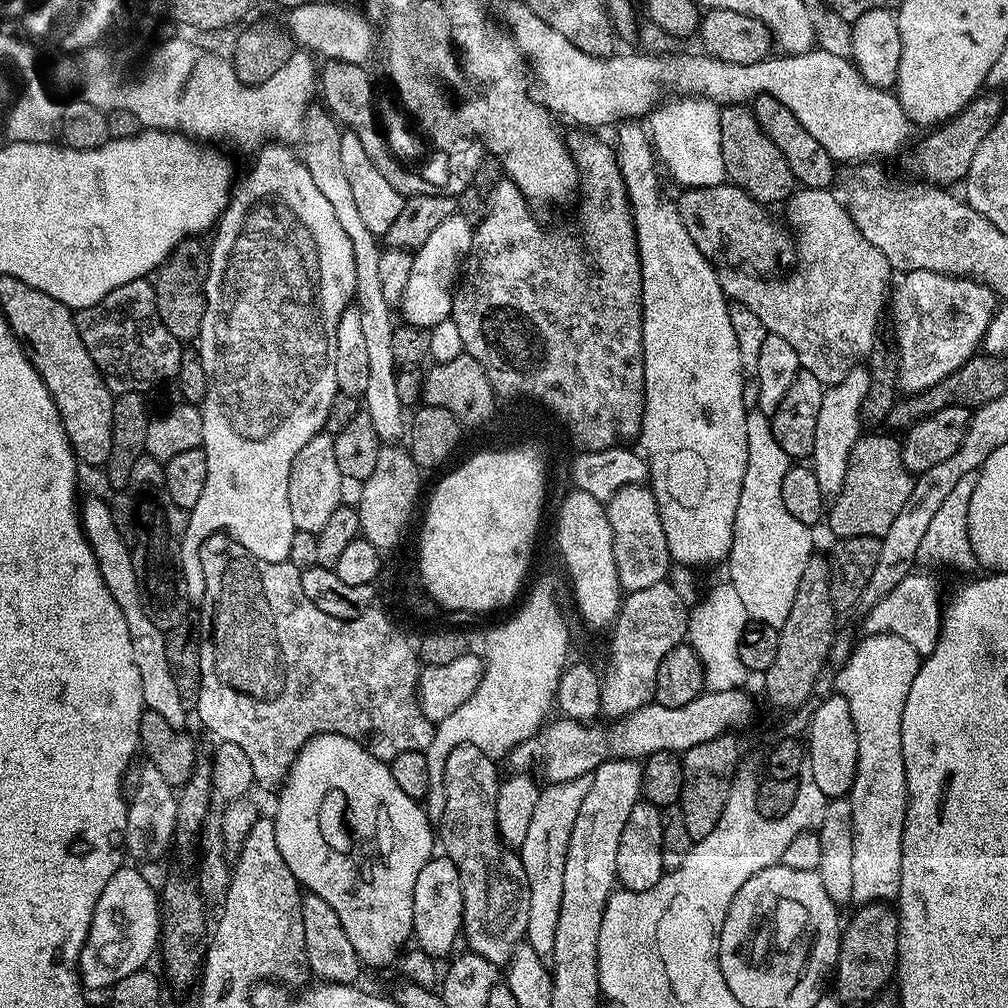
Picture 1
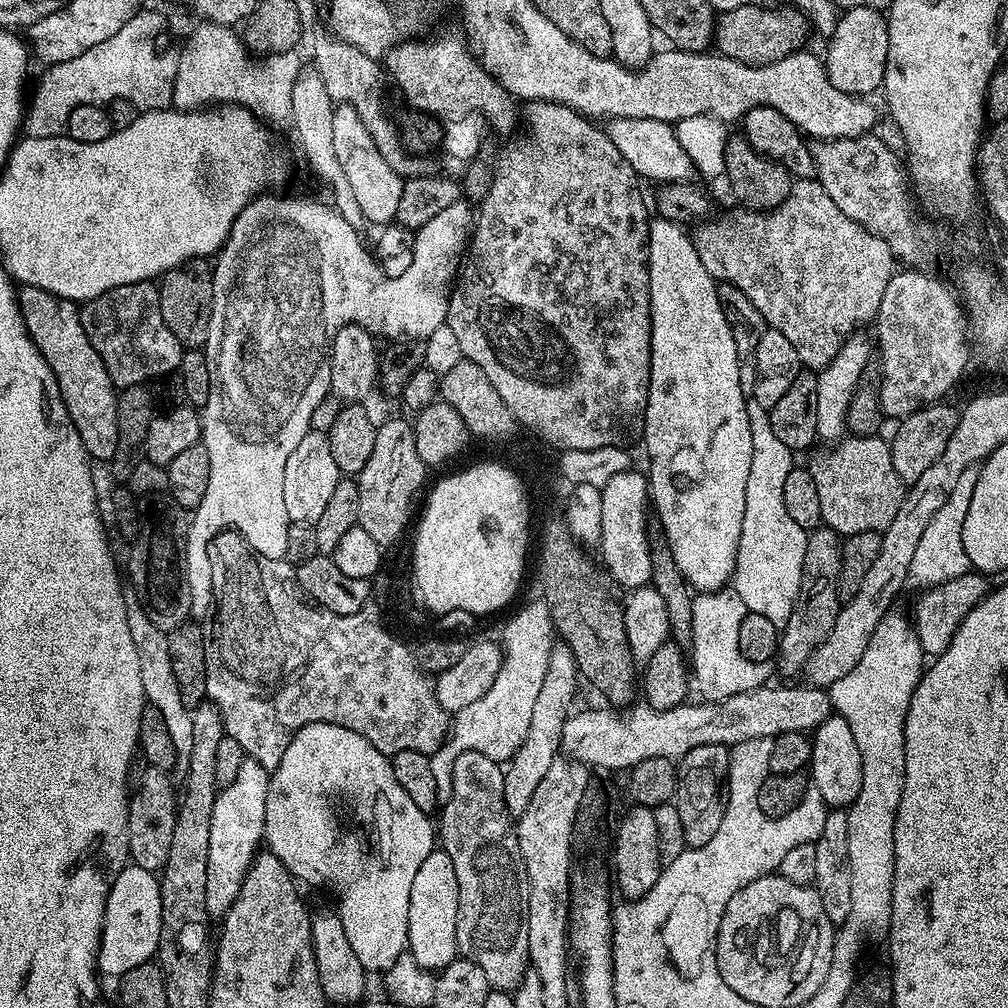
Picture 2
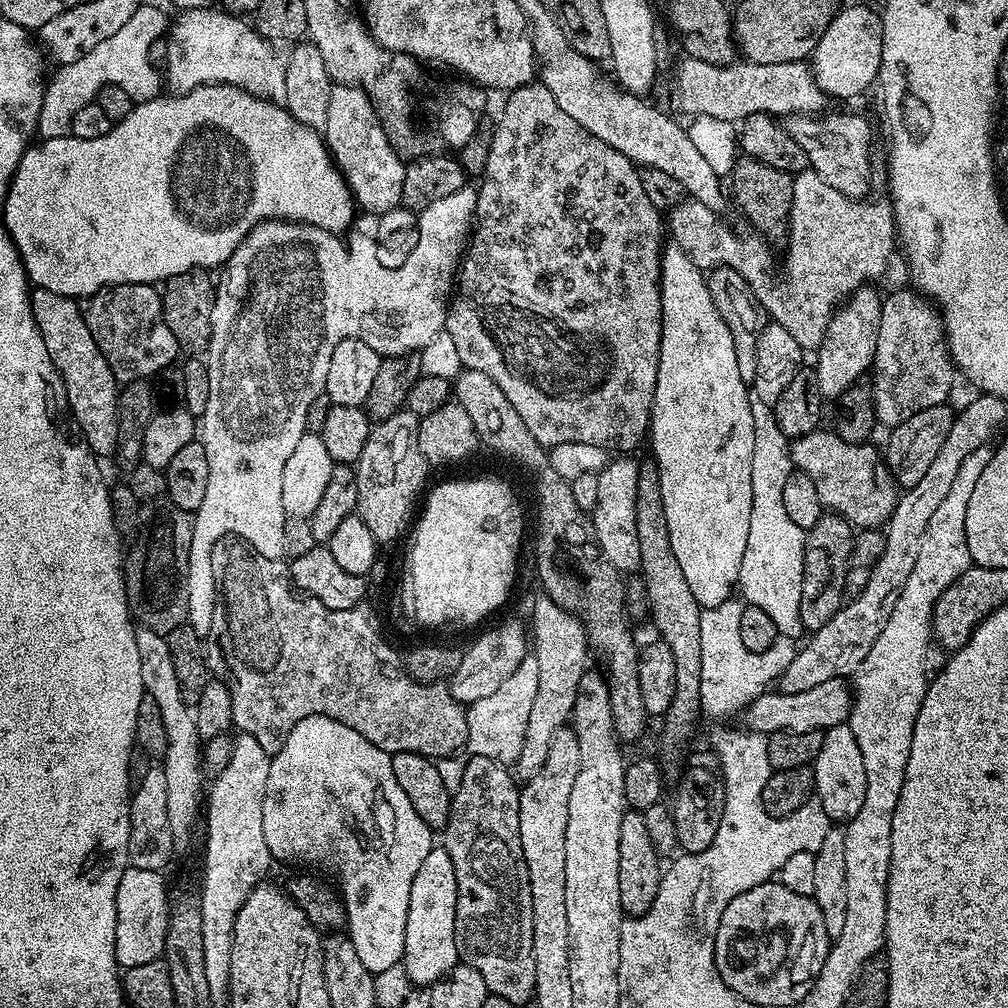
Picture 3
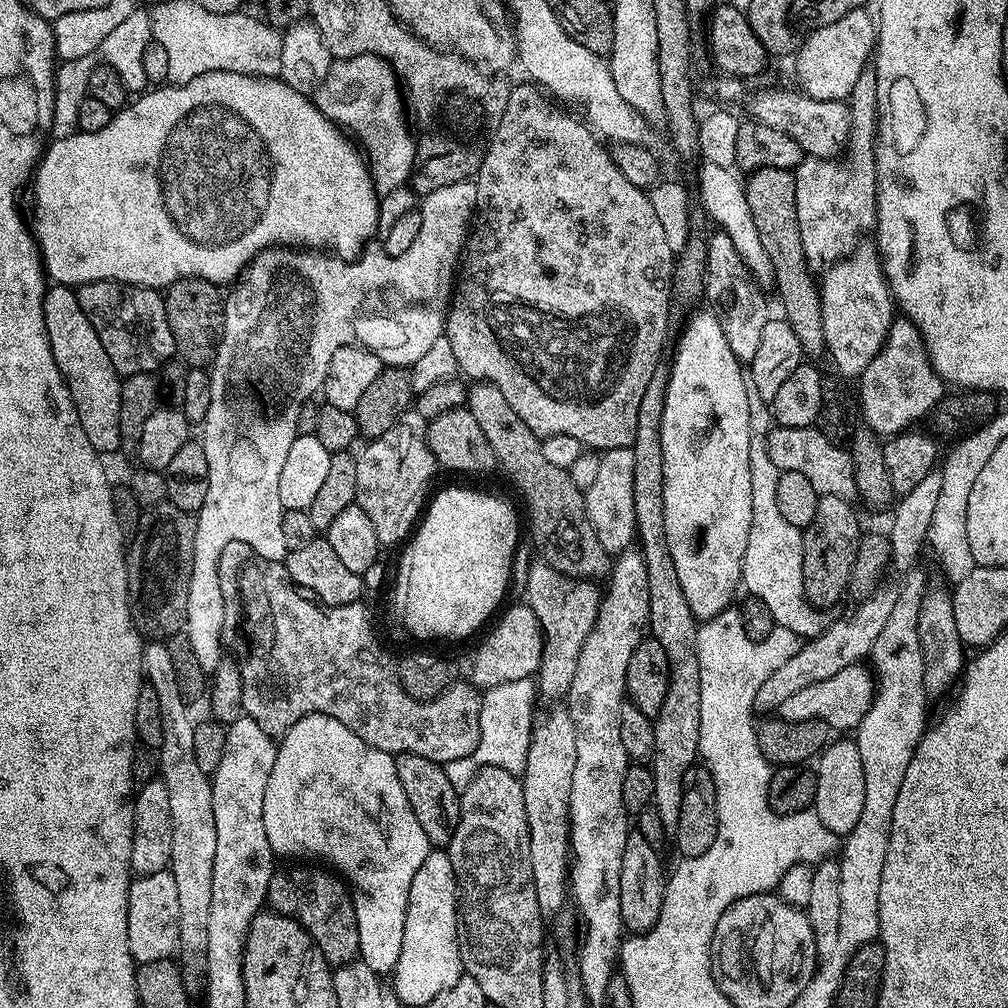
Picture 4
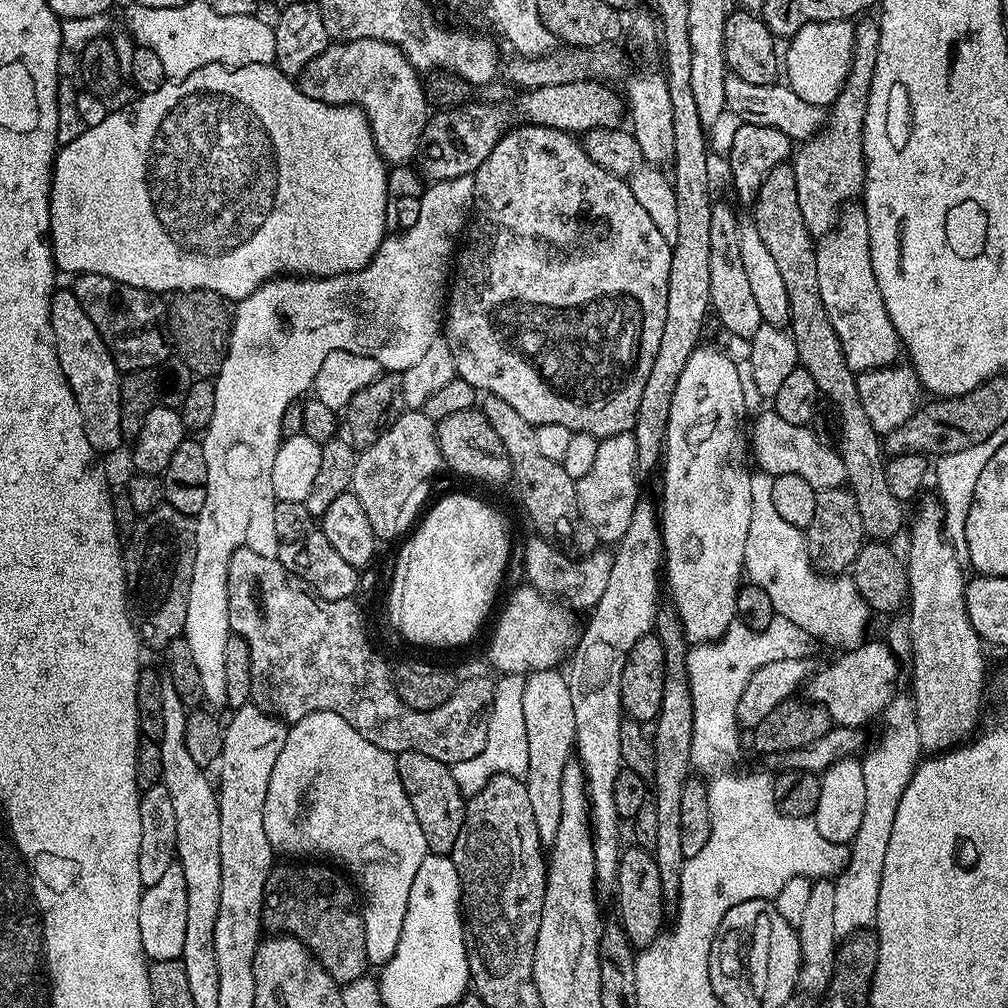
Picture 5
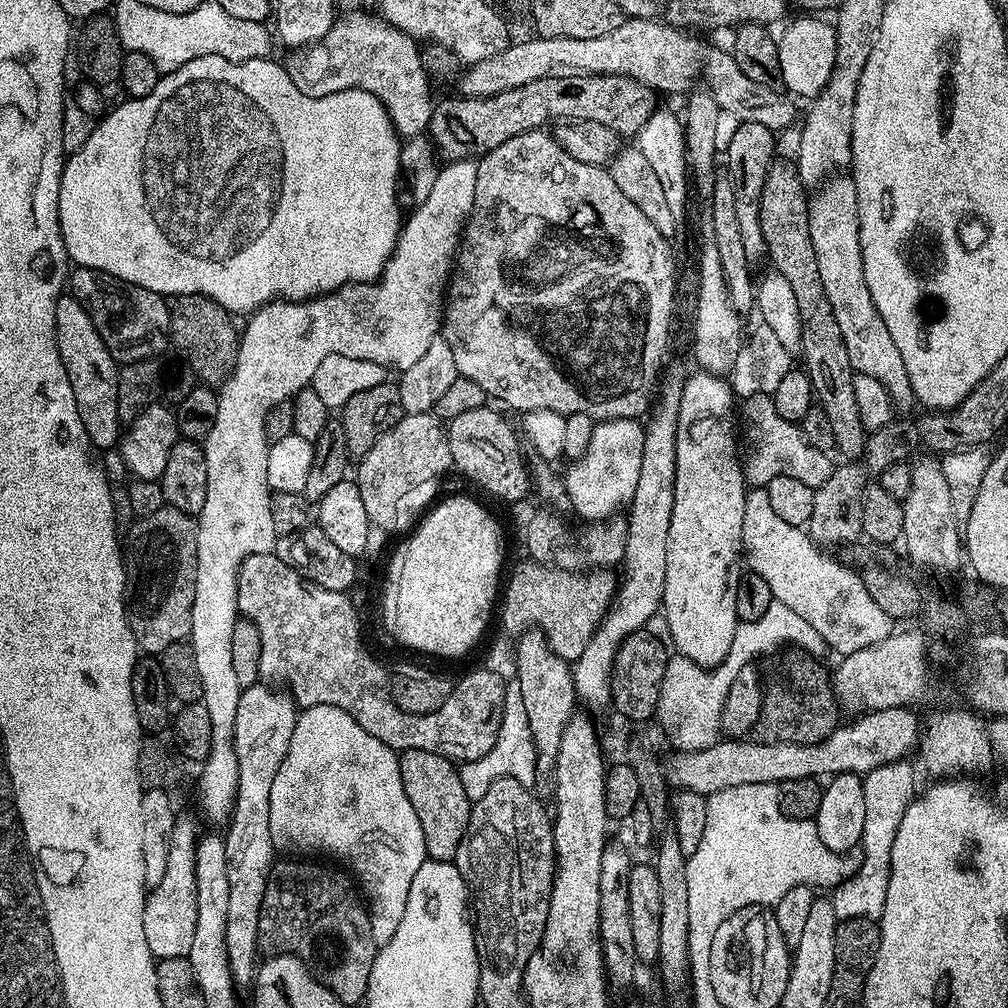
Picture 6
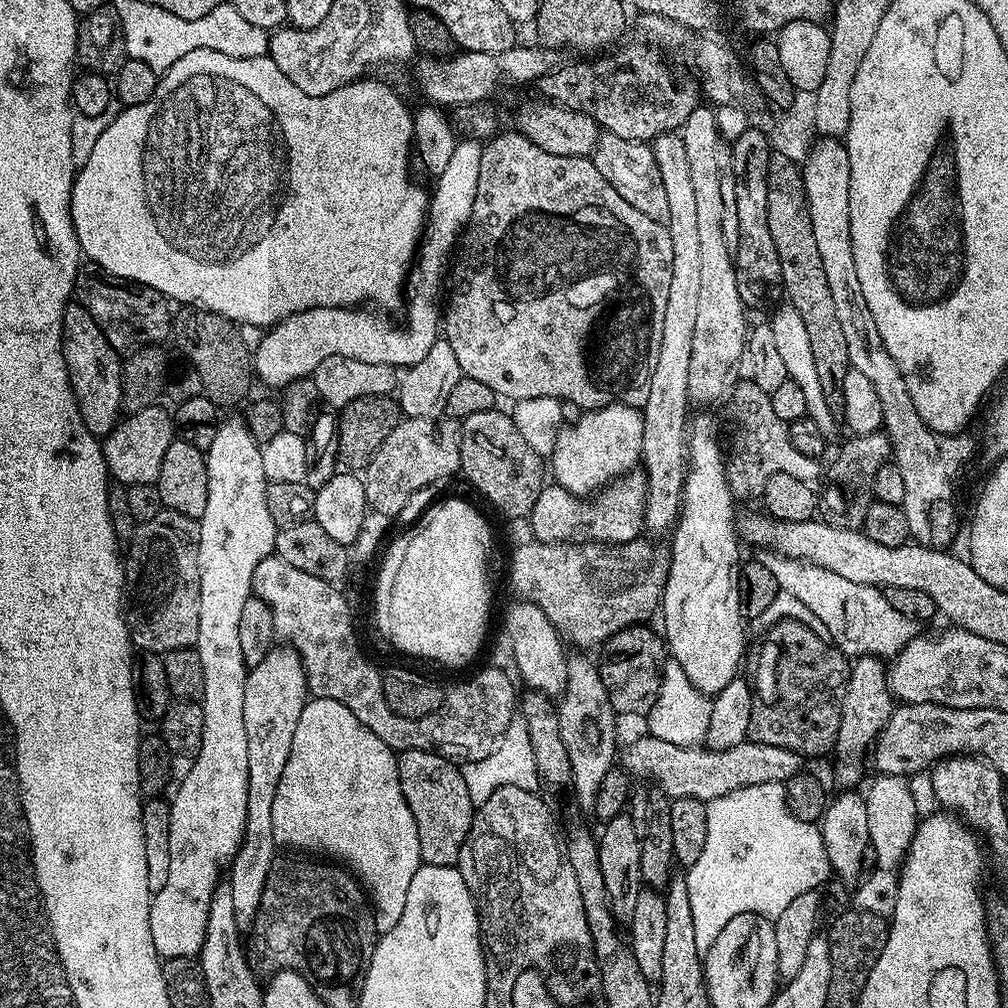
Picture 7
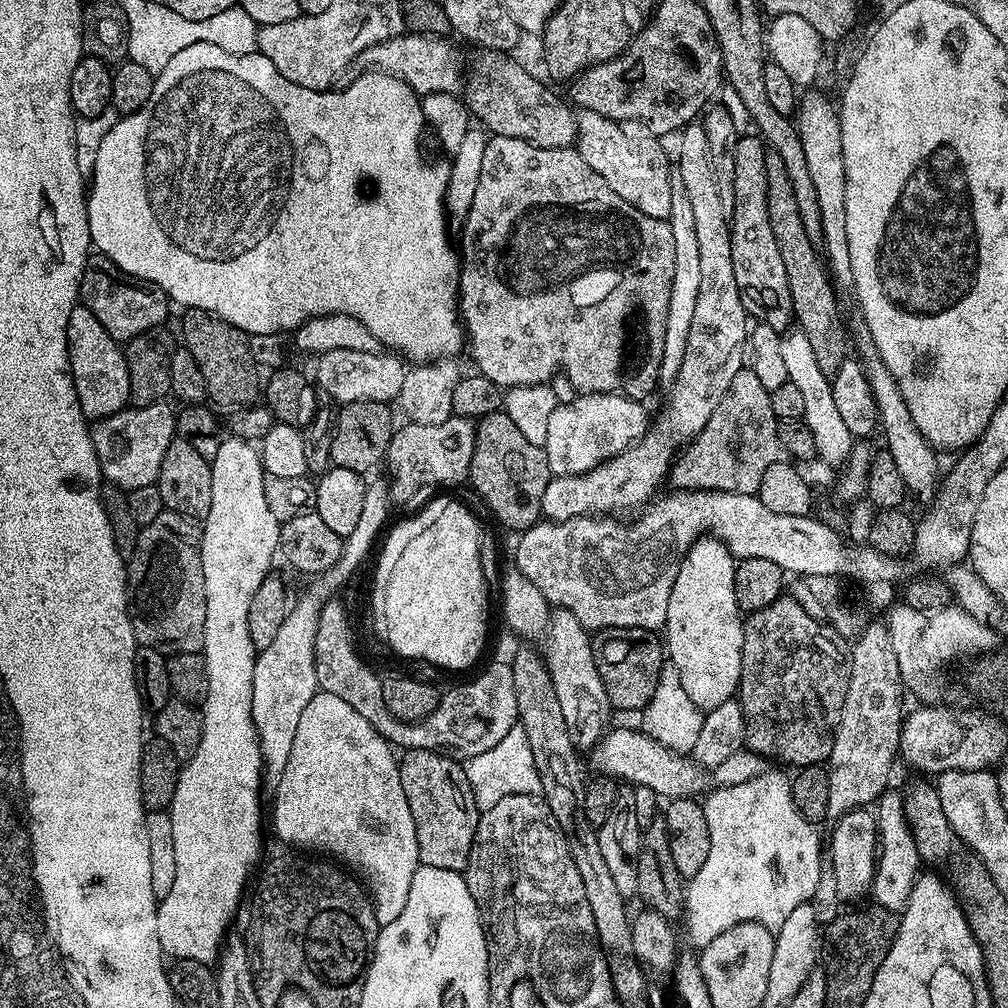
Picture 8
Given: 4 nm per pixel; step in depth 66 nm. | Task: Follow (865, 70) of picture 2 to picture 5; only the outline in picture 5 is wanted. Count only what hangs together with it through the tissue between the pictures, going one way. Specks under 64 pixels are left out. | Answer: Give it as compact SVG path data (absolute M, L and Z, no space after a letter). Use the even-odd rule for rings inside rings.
M831 20L810 22L791 36L787 41L788 49L782 52L782 68L788 87L794 90L798 98L823 108L832 104L849 73L855 33L852 20Z

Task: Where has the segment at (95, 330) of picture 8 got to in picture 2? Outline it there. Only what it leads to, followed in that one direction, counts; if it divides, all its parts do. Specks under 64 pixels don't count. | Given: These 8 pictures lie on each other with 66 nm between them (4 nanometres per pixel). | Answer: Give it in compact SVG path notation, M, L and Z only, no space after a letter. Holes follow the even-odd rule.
M29 284L19 289L18 299L28 336L46 358L58 382L62 402L66 402L66 410L82 438L82 446L93 461L112 461L114 454L120 448L116 409L118 389L113 384L102 358L98 358L98 350L90 346L86 330L82 330L79 307L71 300L55 296L38 286Z

